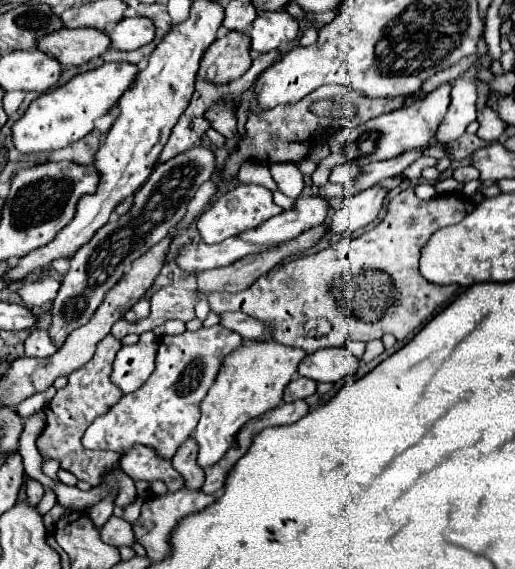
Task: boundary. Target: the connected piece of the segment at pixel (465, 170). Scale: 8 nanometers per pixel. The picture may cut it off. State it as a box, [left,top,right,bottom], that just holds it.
[454,165,478,183]

